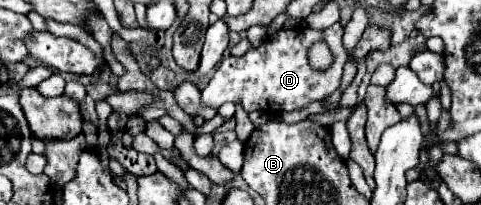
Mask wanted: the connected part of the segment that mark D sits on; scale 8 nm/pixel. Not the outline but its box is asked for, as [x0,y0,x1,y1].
[201,23,347,113]

